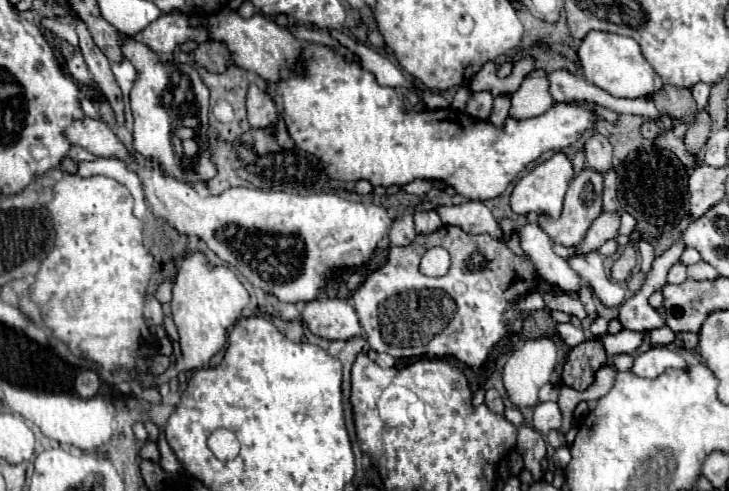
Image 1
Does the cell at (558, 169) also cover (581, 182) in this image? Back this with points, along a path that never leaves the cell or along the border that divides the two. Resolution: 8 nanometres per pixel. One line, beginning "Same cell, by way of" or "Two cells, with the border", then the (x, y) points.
Two cells, with the border (539, 216), (549, 215), (550, 217), (558, 218), (561, 215), (563, 209), (563, 202), (571, 178), (574, 177), (575, 172)

